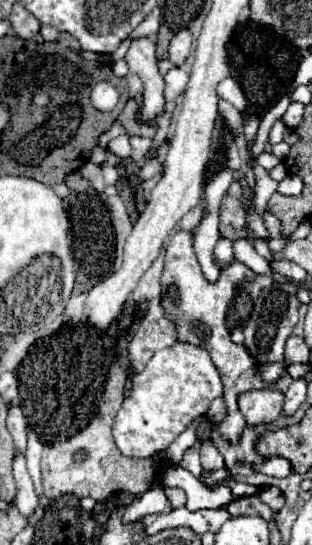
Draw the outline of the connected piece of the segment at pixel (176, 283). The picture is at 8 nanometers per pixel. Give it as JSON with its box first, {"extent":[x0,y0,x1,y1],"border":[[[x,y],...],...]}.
{"extent":[161,231,267,445],"border":[[[179,231],[165,255],[165,269],[161,275],[161,307],[165,317],[175,325],[177,339],[181,343],[197,345],[209,351],[211,361],[221,371],[223,387],[225,387],[225,405],[227,415],[219,425],[219,437],[223,441],[229,441],[231,445],[237,445],[241,439],[241,433],[245,429],[245,423],[241,423],[241,413],[237,409],[237,395],[249,389],[265,389],[267,383],[259,377],[259,365],[257,359],[247,351],[245,345],[237,345],[231,341],[229,329],[225,325],[225,311],[235,295],[237,283],[245,283],[245,279],[253,279],[255,273],[245,267],[243,263],[235,261],[223,271],[223,281],[209,283],[201,271],[201,265],[197,263],[195,251],[193,251],[193,237],[187,231]]]}

